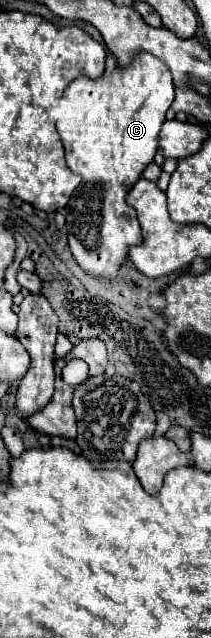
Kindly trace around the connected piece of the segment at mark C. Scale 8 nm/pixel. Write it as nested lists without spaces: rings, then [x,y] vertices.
[[[146,52],[136,56],[134,62],[130,62],[126,68],[116,68],[112,74],[104,74],[96,80],[76,78],[60,98],[56,128],[66,150],[66,164],[82,174],[82,182],[74,190],[68,206],[62,208],[62,214],[66,216],[68,242],[78,266],[96,278],[106,278],[110,282],[116,280],[122,264],[128,262],[130,246],[142,244],[140,222],[136,218],[136,210],[126,204],[126,194],[130,186],[138,182],[142,170],[152,162],[156,154],[158,134],[172,100],[174,86],[170,70],[166,68],[166,64],[162,64],[158,58],[150,58],[150,54]]]

